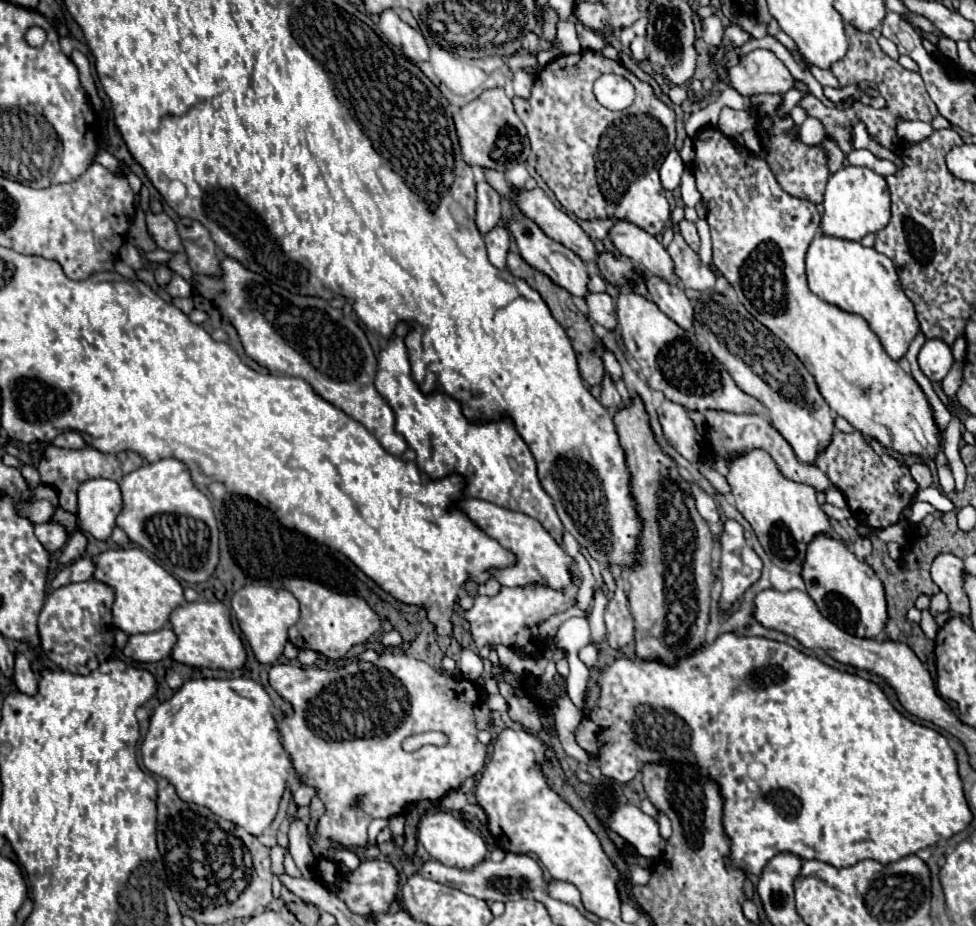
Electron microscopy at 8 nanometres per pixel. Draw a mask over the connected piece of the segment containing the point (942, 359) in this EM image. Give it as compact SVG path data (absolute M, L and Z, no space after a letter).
M938 339L926 341L918 353L918 365L932 383L942 381L952 363L954 363L954 357L952 357L950 347Z

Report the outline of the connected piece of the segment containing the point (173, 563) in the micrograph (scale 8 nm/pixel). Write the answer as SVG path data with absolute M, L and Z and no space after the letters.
M178 459L146 463L140 469L124 475L118 485L122 491L122 511L116 517L116 525L128 535L128 539L154 555L154 559L174 577L188 583L206 581L218 565L218 527L208 497L194 487L186 465Z

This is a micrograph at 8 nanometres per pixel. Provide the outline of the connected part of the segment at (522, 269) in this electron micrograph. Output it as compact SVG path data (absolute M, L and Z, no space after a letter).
M510 253L510 255L508 255L508 269L510 269L510 273L512 273L514 277L524 279L532 289L536 289L536 291L542 295L542 299L544 299L546 305L550 307L554 319L566 329L566 333L568 333L568 337L570 337L570 341L572 341L572 347L574 347L574 351L576 351L576 355L578 355L578 367L580 367L582 379L584 379L590 387L600 385L602 379L604 379L604 363L602 363L602 353L604 353L604 349L602 349L602 343L600 343L600 339L596 337L596 333L594 333L590 321L586 319L586 315L574 305L572 295L570 295L566 289L562 289L562 287L558 287L556 283L552 283L550 277L546 277L544 273L532 269L518 253Z

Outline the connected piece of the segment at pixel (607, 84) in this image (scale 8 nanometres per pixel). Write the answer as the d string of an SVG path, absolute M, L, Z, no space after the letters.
M602 75L594 83L594 95L600 105L612 111L620 111L632 103L628 91L624 89L624 77L620 75Z

